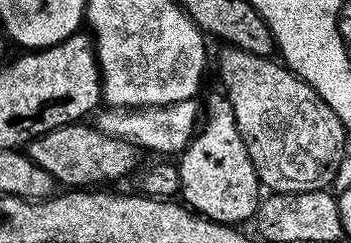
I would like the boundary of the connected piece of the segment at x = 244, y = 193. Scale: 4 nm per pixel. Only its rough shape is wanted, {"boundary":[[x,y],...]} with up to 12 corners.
{"boundary":[[218,91],[177,161],[182,200],[238,226],[261,200],[234,109]]}

